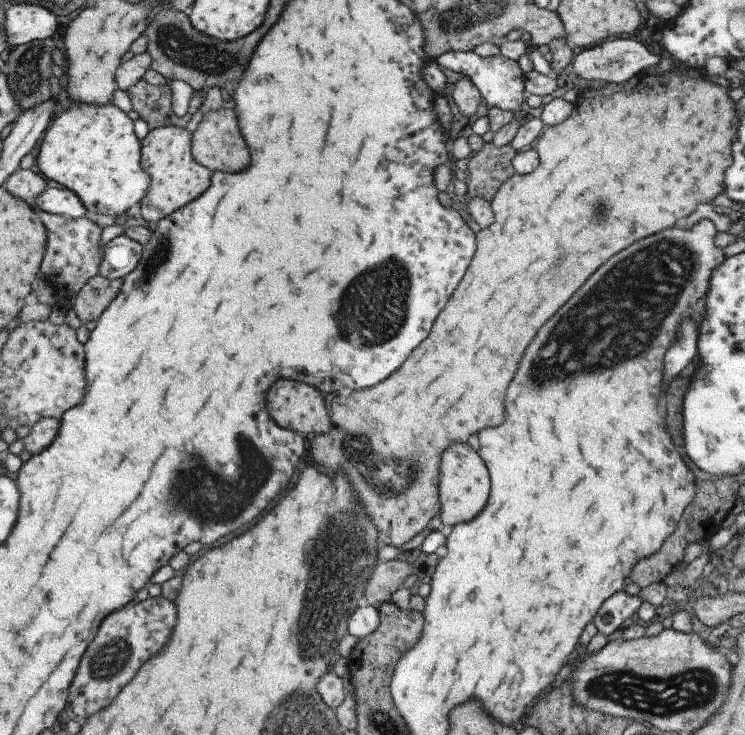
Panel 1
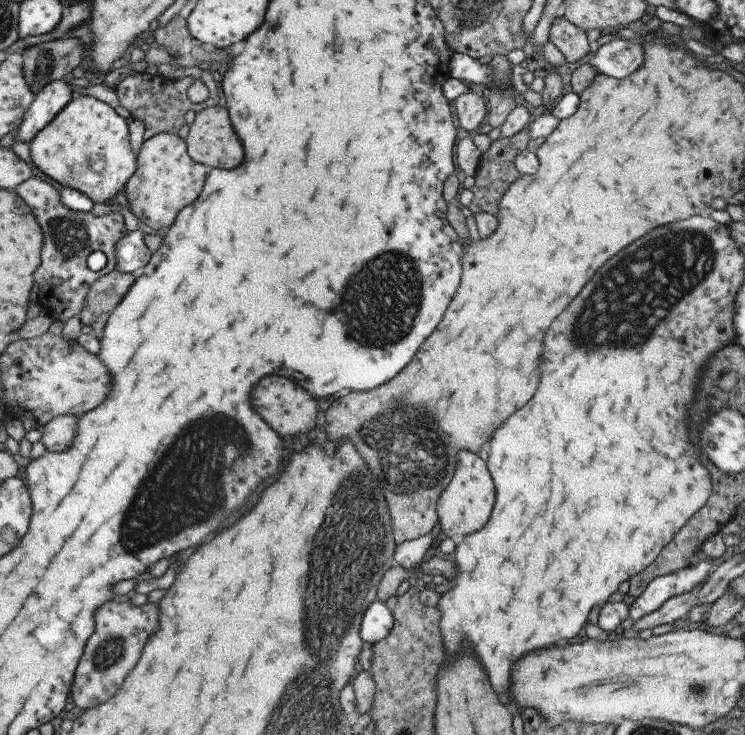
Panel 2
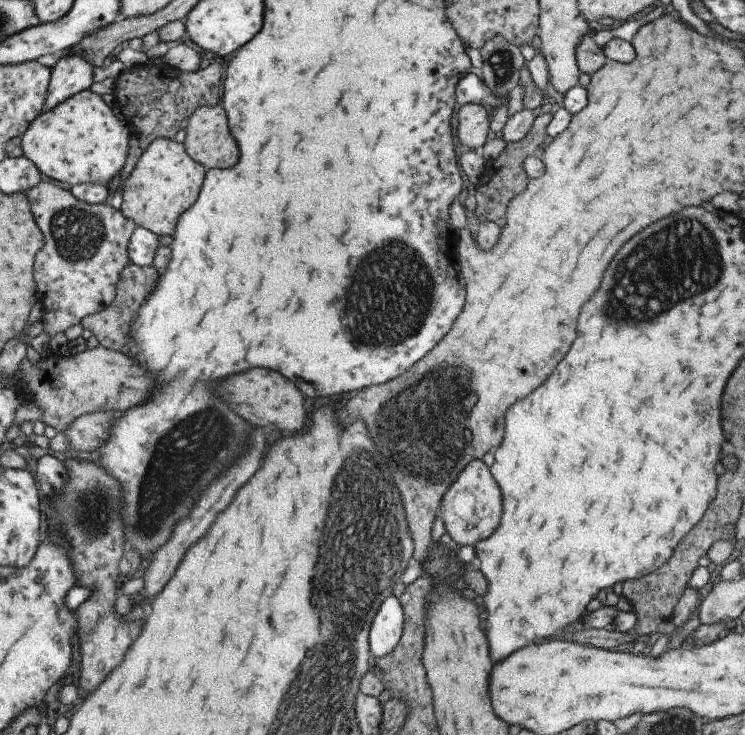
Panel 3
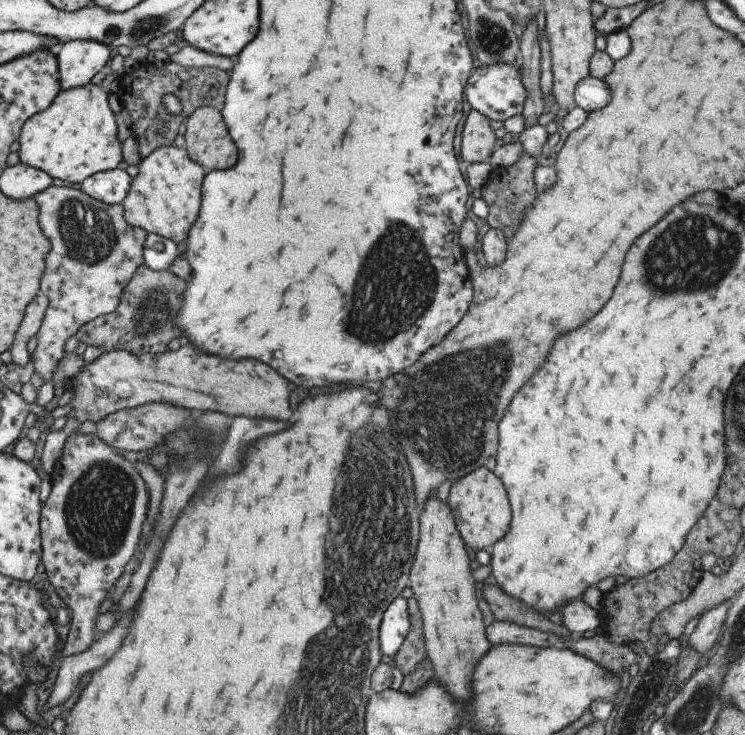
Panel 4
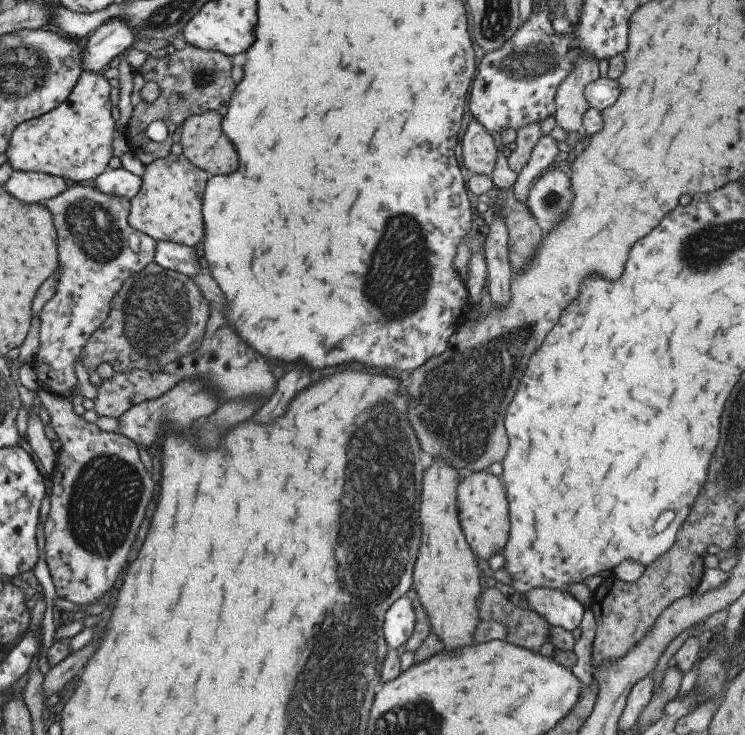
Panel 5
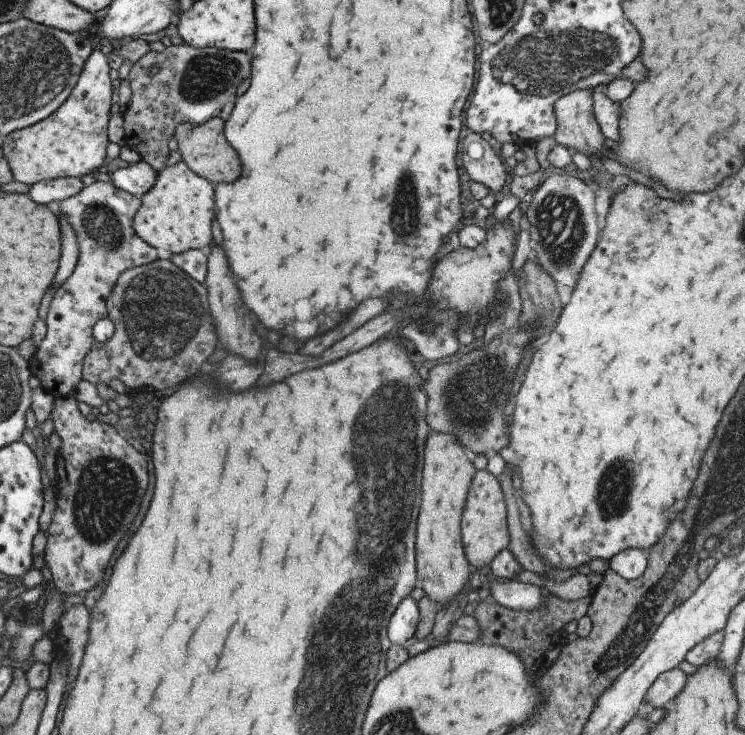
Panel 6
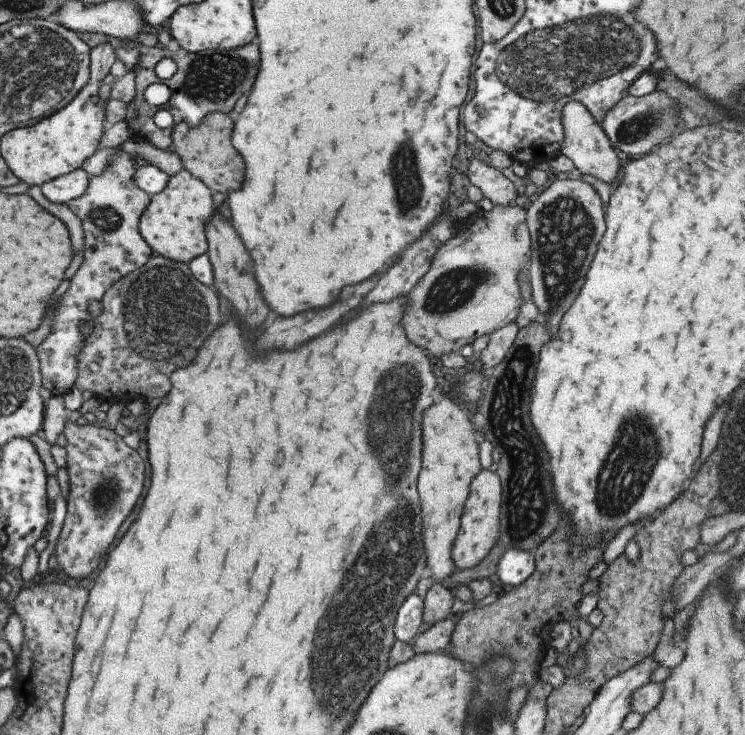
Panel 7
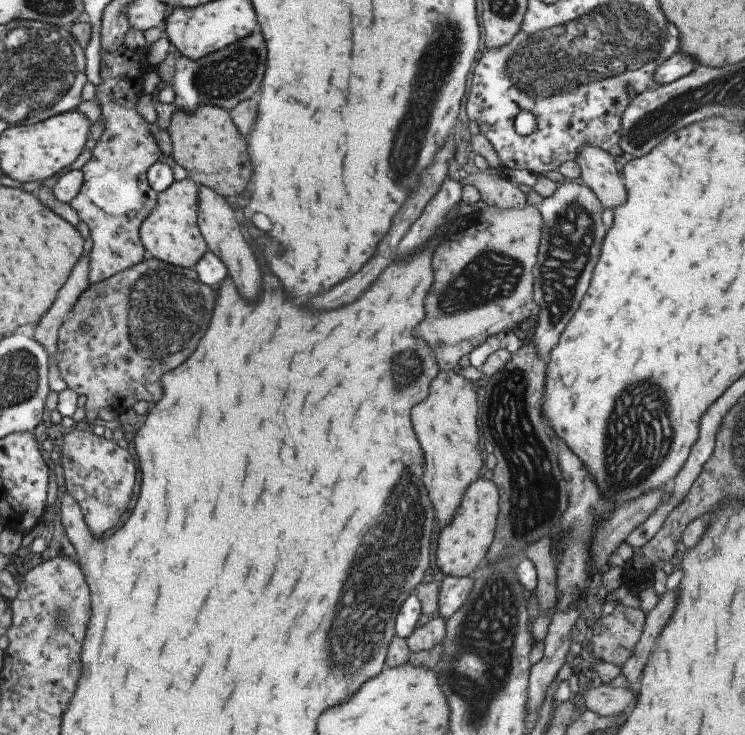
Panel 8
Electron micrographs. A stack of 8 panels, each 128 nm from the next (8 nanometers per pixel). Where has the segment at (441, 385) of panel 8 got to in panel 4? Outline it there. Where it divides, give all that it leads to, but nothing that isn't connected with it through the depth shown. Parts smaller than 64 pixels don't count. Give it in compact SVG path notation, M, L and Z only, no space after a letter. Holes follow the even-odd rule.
M436 490L433 494L428 496L428 499L424 500L424 505L422 506L422 509L419 510L418 541L416 544L415 560L413 560L413 566L411 566L411 572L409 572L409 586L411 586L411 590L413 590L413 596L415 596L415 600L417 600L417 606L419 606L419 610L421 610L421 618L423 618L426 656L429 656L429 660L431 660L431 664L433 664L433 668L435 668L435 674L437 674L437 678L441 680L441 684L443 684L443 686L449 686L449 692L451 692L457 700L461 698L463 702L467 702L467 700L469 700L469 680L471 680L471 670L473 670L475 662L477 662L477 660L489 650L489 644L487 644L487 640L485 640L481 614L479 614L479 608L477 608L477 604L475 604L475 582L473 582L473 578L471 578L471 568L469 568L471 562L469 562L469 556L467 556L467 552L465 552L465 546L463 546L464 542L456 529L454 518L452 517L448 505L441 502L441 500L438 500L435 493Z

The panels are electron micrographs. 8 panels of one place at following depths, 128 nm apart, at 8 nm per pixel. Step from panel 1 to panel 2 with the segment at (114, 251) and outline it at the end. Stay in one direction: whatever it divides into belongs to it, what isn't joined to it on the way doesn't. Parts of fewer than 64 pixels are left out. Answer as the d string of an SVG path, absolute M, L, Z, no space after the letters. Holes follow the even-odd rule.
M135 229L117 241L115 269L131 273L147 264L151 252L143 242L143 235L140 229Z

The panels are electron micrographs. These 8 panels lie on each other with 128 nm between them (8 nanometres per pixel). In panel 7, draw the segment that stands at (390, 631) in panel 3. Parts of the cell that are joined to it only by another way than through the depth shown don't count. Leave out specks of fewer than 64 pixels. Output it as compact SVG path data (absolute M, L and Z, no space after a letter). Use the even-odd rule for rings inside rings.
M411 593L396 612L393 632L394 638L401 642L409 642L422 622L422 600L417 594Z

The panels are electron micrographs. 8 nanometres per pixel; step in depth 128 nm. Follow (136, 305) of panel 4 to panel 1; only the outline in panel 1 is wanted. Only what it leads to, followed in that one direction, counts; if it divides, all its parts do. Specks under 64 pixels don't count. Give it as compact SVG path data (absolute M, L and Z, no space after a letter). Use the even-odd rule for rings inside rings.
M99 274L91 277L83 285L83 288L76 294L75 302L71 312L75 312L76 317L80 322L89 322L89 320L97 320L101 313L109 306L109 303L115 298L115 295L119 292L122 283L122 278L108 279Z

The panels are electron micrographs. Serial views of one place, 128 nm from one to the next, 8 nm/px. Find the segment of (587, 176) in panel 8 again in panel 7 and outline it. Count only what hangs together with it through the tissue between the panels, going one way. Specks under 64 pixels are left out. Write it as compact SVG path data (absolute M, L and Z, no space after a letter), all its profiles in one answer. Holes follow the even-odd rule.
M575 101L567 103L562 110L561 122L564 134L559 152L569 160L572 160L574 167L580 174L589 174L605 184L611 184L617 178L619 159L611 146L607 135L602 128L593 120L590 112L581 104Z

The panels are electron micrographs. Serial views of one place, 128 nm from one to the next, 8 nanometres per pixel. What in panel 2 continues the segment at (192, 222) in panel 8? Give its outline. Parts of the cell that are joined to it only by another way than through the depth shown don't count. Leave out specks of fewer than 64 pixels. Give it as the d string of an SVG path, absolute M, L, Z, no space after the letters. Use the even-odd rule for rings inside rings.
M171 133L153 135L142 142L136 156L135 170L124 184L128 210L151 230L167 228L176 214L197 198L205 174L207 170L203 165L189 158L183 139Z

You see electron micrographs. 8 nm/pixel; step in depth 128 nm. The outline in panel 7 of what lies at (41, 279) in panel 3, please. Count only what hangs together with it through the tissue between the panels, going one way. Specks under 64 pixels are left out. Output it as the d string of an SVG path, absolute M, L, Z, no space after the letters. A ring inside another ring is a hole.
M119 145L109 158L110 164L102 173L88 177L85 192L66 204L81 220L84 254L67 289L59 298L50 333L36 346L42 386L53 395L62 396L69 392L76 379L76 354L85 338L77 332L77 324L79 320L93 320L87 312L87 302L100 300L109 286L132 270L142 267L152 252L138 231L140 216L150 201L150 195L143 192L134 181L134 172L139 166L138 158L125 153Z

